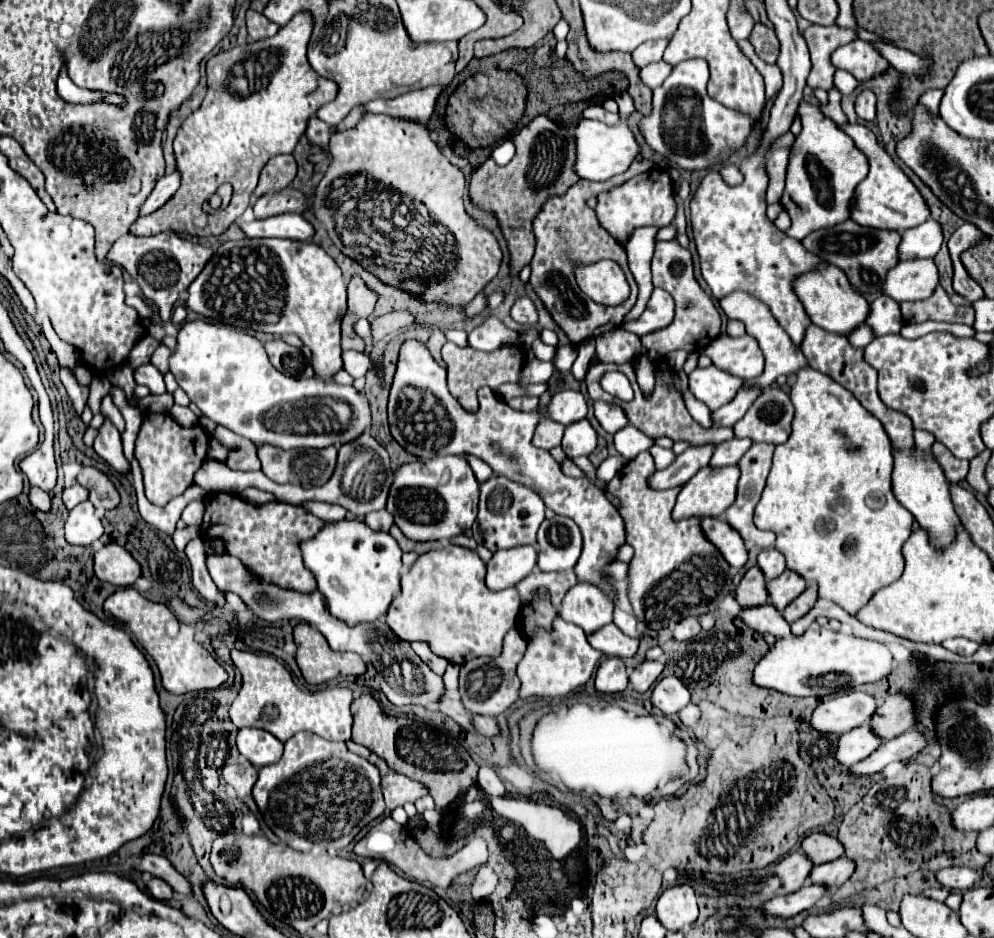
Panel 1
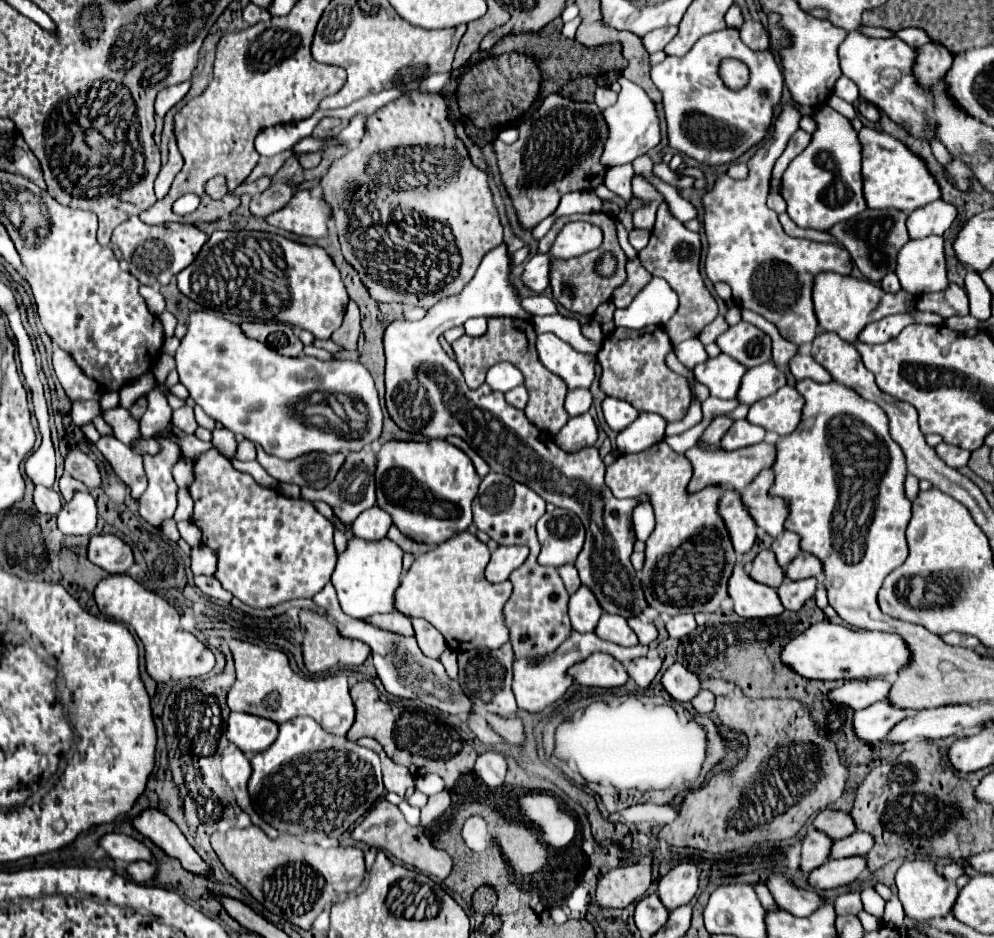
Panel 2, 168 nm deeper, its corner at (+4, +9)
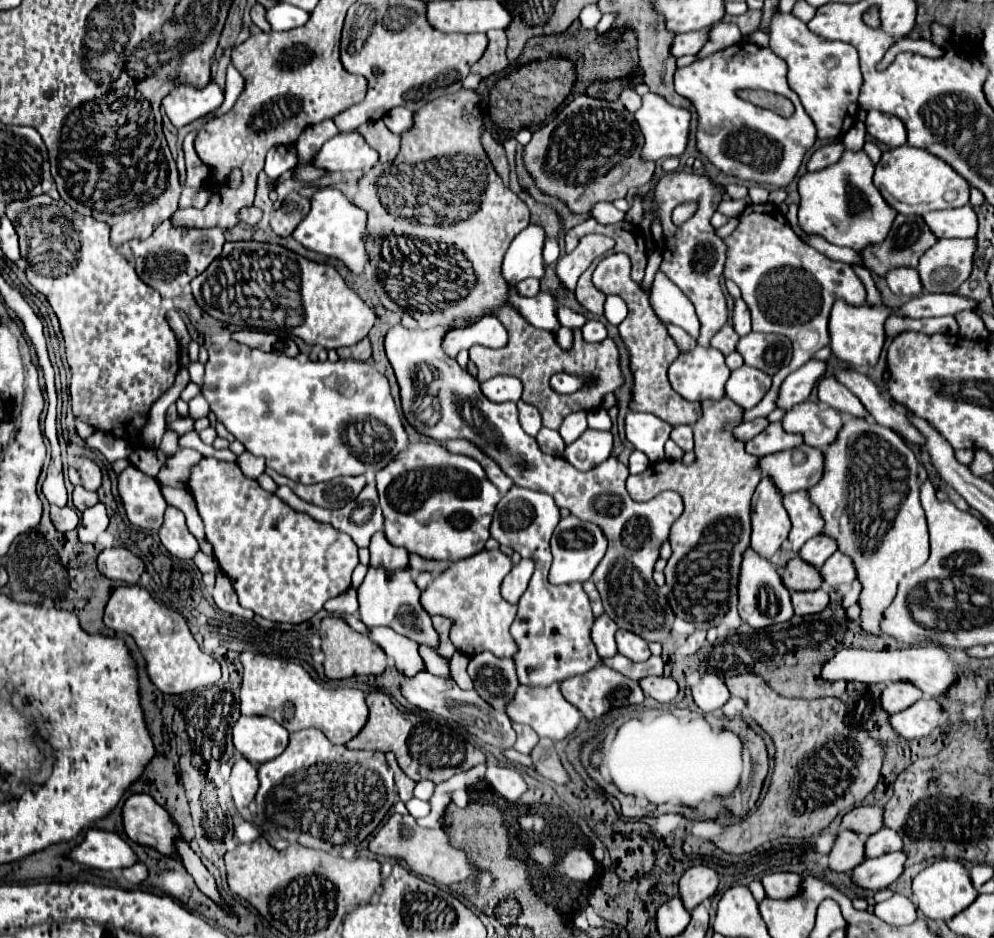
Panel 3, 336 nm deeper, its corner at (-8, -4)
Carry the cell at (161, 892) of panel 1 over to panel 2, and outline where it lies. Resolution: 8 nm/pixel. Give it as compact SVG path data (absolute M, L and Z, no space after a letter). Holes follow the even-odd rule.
M133 862L133 864L127 866L127 872L129 872L129 876L137 884L145 884L145 882L149 882L149 880L155 878L157 868L151 866L151 864L145 864L145 862Z

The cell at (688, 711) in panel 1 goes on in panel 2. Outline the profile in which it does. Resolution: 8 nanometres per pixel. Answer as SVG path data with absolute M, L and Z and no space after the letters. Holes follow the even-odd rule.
M701 690L701 692L691 700L693 710L695 710L697 714L703 714L703 716L713 712L713 704L715 704L715 700L713 700L713 694L711 694L709 690Z

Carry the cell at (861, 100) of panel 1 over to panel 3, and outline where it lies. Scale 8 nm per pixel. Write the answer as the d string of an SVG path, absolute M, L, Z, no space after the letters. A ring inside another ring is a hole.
M869 111L865 125L867 125L867 133L873 139L877 139L889 147L901 147L907 141L907 131L905 131L903 121L889 113Z

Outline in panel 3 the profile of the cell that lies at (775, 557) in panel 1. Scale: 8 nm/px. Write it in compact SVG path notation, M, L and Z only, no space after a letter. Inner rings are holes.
M821 533L821 535L809 539L803 545L799 555L801 555L801 559L809 561L811 565L821 567L827 561L827 557L831 557L835 551L837 551L837 541L833 537L829 537L829 535L825 535L825 533Z

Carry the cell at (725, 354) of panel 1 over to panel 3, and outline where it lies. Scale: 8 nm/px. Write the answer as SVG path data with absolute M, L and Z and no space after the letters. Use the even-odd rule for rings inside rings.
M755 333L739 339L737 351L743 355L745 363L765 371L767 375L775 375L781 367L789 365L793 347L789 337L777 333Z

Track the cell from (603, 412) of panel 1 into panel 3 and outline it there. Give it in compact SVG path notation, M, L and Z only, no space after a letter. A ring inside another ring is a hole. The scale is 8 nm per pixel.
M629 411L625 419L627 439L635 445L635 449L643 451L651 463L665 461L663 445L669 439L671 431L673 431L673 425L661 421L659 417L653 417L651 413Z

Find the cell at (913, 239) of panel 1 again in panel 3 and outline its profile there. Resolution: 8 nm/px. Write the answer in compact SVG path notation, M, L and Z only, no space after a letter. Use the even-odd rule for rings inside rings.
M971 205L957 207L957 209L929 211L923 217L939 239L975 237L977 235L977 215Z

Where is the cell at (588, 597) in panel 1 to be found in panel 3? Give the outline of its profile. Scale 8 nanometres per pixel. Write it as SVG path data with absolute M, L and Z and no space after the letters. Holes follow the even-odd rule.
M607 615L595 619L595 625L593 625L593 643L597 645L597 653L603 659L617 655L615 631L617 631L617 625L613 621L609 621Z

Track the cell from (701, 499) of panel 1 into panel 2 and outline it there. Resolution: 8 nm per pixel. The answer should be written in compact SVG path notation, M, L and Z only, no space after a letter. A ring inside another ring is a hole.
M761 442L761 444L753 444L749 448L741 448L741 450L733 450L733 452L725 452L725 450L703 450L699 446L689 448L689 452L685 452L687 460L693 464L693 478L689 482L689 490L687 492L699 492L707 486L719 486L719 488L733 488L735 492L741 492L749 480L753 480L753 476L761 470L761 468L771 468L773 458L775 458L775 446Z

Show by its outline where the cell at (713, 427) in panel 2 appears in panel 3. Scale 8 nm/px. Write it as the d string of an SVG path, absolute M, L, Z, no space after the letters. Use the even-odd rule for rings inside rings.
M759 417L757 421L745 421L745 423L741 423L739 429L733 431L733 433L735 433L735 437L739 437L739 439L743 439L743 441L749 441L749 439L755 437L757 433L761 433L767 425L769 425L767 417Z

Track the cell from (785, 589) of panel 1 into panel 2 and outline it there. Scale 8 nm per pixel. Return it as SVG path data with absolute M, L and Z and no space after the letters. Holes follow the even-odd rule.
M801 552L793 560L793 564L789 564L785 568L785 578L787 580L803 580L803 578L811 578L811 576L818 580L817 586L819 586L819 578L821 578L821 584L825 580L821 562L815 556L809 556L805 552Z

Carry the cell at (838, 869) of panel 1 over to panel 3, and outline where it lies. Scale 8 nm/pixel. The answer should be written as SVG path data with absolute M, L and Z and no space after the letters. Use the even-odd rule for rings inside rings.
M881 827L877 833L873 833L867 839L867 857L881 857L885 853L897 851L903 847L903 839L897 835L897 831L889 829L889 827Z

